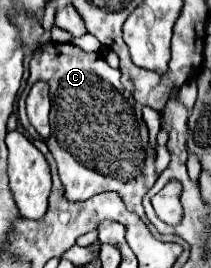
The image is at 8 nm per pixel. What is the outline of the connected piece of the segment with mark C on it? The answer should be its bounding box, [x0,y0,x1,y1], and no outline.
[24,42,158,222]

